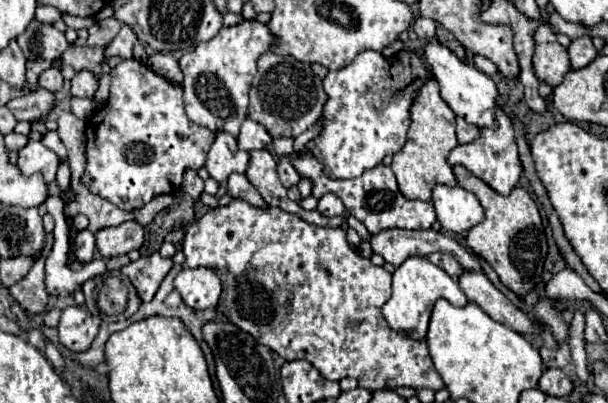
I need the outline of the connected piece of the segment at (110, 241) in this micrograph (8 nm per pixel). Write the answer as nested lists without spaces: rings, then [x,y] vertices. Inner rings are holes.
[[[124,222],[114,228],[102,228],[96,234],[96,246],[102,258],[128,254],[144,242],[144,230],[138,222]]]

